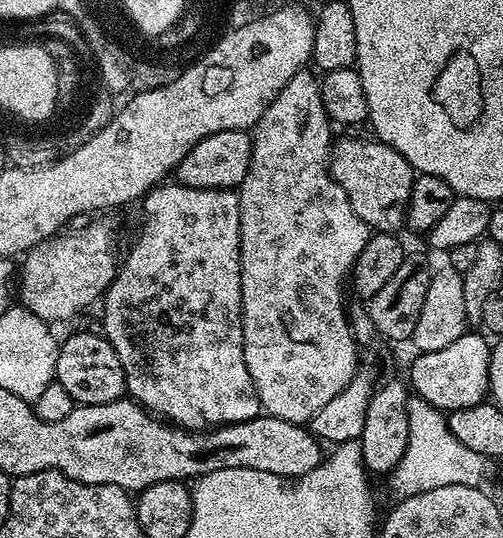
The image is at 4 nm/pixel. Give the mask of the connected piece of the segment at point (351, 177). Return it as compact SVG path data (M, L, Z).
M342 137L330 146L330 173L348 195L352 211L364 219L371 231L397 234L406 219L406 204L412 195L416 171L392 147L382 141L366 137Z

